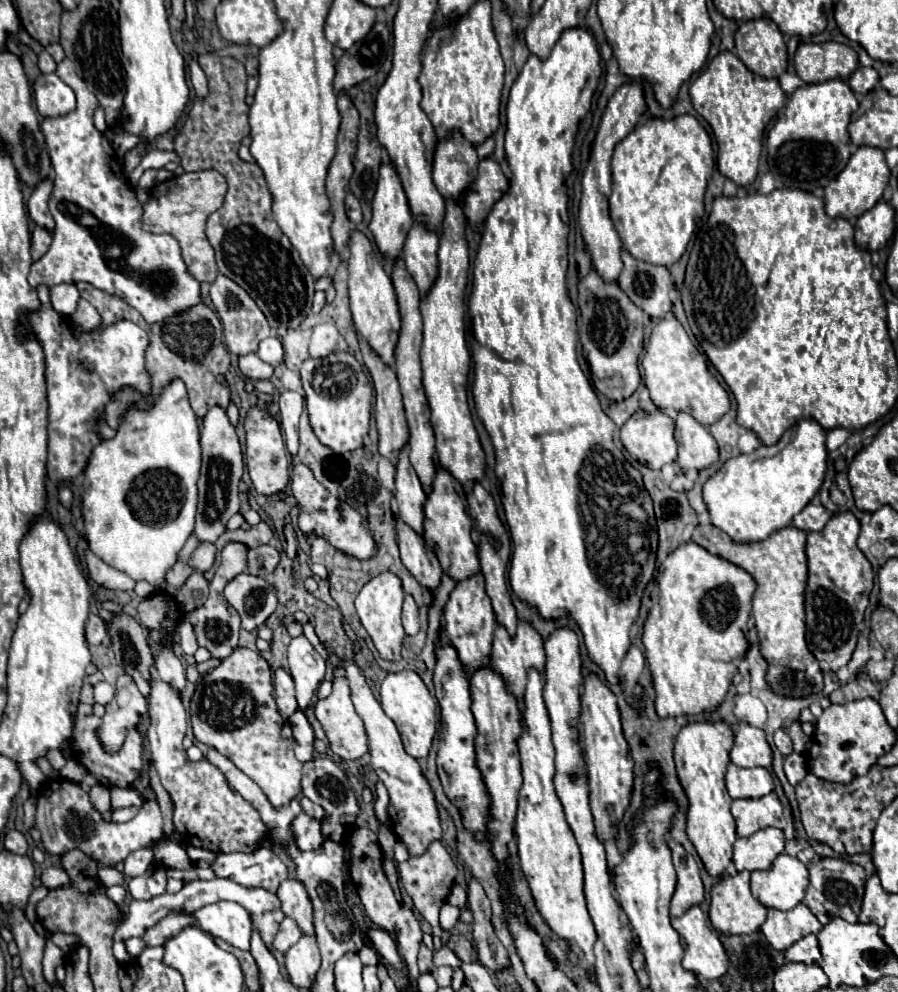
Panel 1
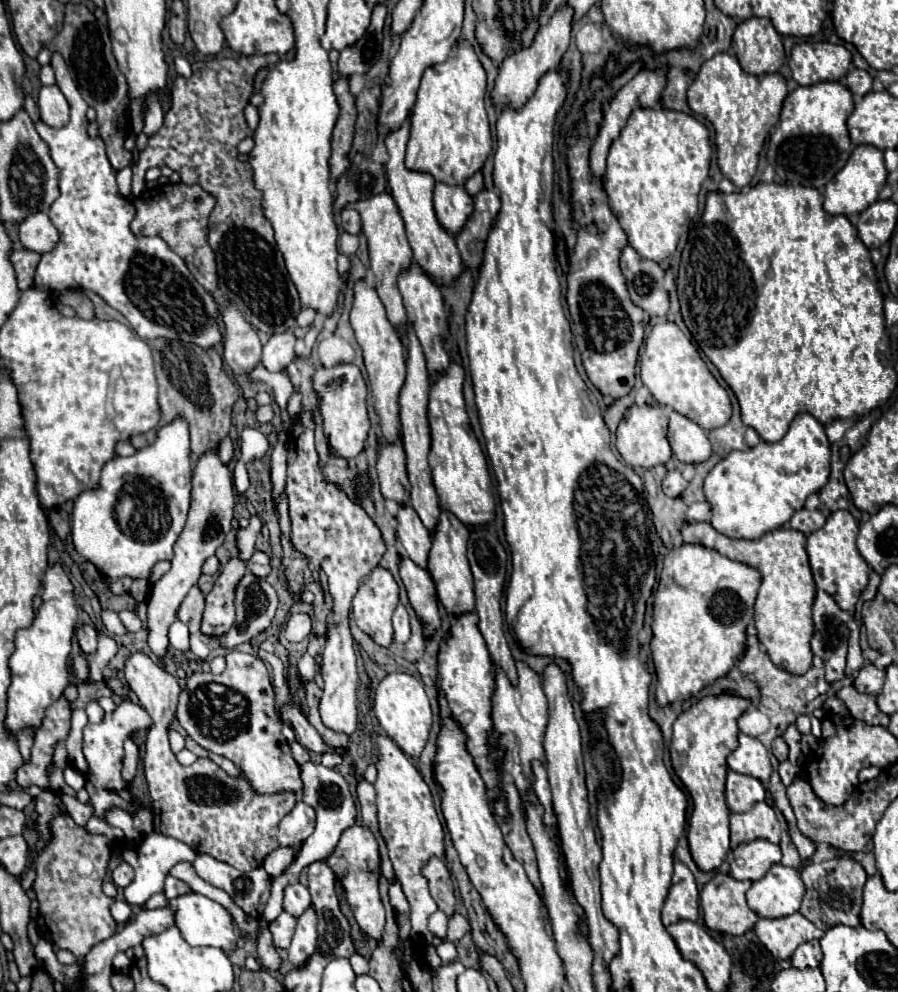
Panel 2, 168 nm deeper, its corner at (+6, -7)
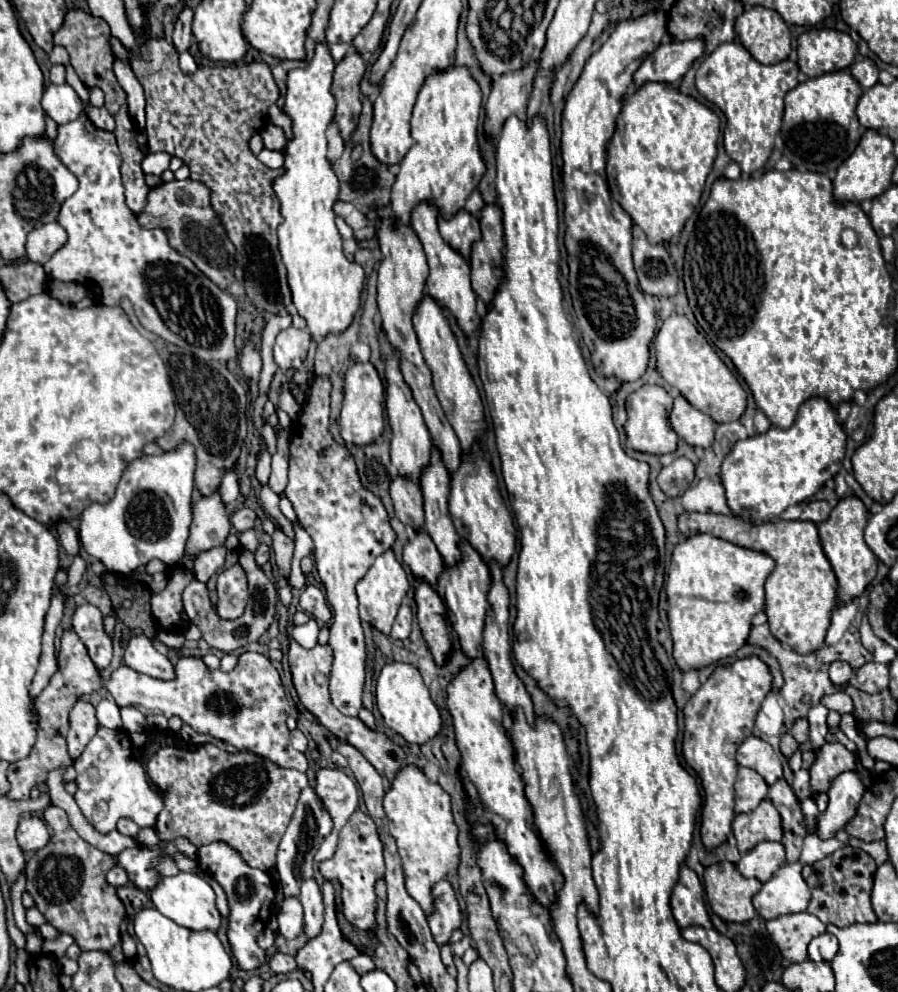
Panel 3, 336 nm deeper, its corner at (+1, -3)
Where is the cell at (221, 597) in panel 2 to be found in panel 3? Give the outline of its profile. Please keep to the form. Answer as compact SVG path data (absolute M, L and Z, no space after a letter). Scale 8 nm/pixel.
M235 564L229 570L219 574L217 580L217 614L225 620L235 620L243 614L247 606L247 574L245 570Z

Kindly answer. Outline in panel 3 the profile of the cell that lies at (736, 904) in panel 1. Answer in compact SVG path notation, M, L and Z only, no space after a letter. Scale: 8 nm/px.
M723 860L705 868L703 884L711 910L727 922L747 922L755 916L751 898L761 890L757 878L745 878L735 864Z

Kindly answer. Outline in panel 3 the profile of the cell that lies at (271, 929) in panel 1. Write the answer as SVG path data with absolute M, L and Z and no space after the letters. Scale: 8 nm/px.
M277 952L271 960L269 960L269 966L275 974L289 974L289 972L295 972L299 970L299 966L295 964L295 958L289 956L289 954L281 954Z

